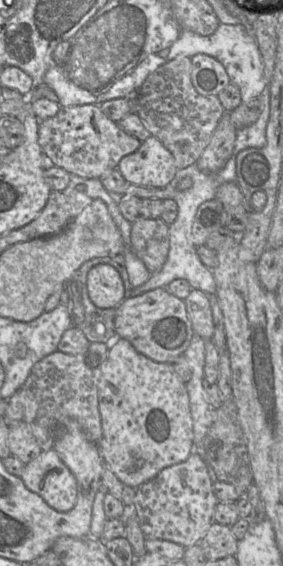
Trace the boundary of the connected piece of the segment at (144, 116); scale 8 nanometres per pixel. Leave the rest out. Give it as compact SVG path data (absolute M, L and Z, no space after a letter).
M179 56L160 66L151 73L131 97L133 111L143 121L151 135L156 137L174 157L177 169L184 169L196 164L209 144L212 134L220 119L226 113L217 96L203 96L194 88L191 81L191 58Z

